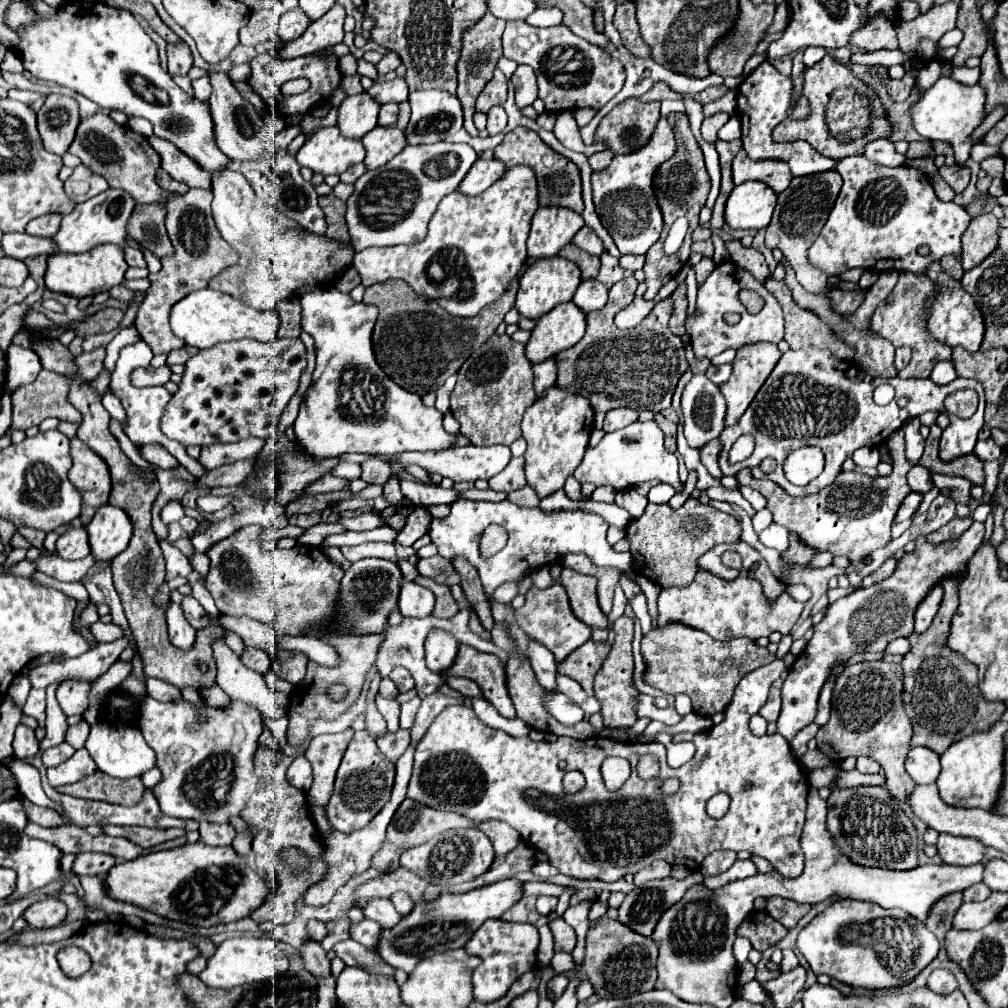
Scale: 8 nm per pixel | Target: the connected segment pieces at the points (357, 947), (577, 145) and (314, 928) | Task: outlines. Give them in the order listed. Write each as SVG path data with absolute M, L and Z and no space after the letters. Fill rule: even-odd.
M352 938L338 942L332 950L336 952L338 958L342 958L346 962L346 966L360 966L374 974L390 974L390 976L394 974L390 964L384 964L384 960L380 960L378 954L370 952L362 944L356 944Z
M565 110L555 114L555 124L553 132L555 136L564 144L566 148L571 150L582 152L590 157L592 154L607 149L604 142L593 143L593 148L588 148L583 144L579 127L573 117L574 111Z
M308 920L308 924L306 924L306 932L308 932L308 936L312 938L312 940L316 940L316 942L320 942L324 936L326 936L326 926L324 926L324 922L320 922L320 920Z

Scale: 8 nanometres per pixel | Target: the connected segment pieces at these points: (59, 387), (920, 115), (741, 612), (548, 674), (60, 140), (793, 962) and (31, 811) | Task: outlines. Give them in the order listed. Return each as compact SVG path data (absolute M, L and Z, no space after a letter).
M42 370L32 384L12 392L12 430L28 430L30 426L38 426L44 418L49 417L81 424L82 415L68 401L70 383L69 378L50 370Z
M940 78L936 80L934 86L930 86L928 90L924 90L920 94L920 98L910 106L910 116L912 116L912 124L916 128L916 132L924 138L930 140L942 140L942 142L950 142L954 150L954 156L958 164L966 162L970 157L970 148L974 146L974 140L970 140L968 136L972 134L972 130L982 122L984 114L984 90L974 84L974 86L964 86L956 80L950 78Z
M698 570L694 582L686 588L664 588L658 598L658 624L682 622L710 634L716 640L732 638L752 638L770 636L772 632L790 634L792 626L798 622L804 604L796 602L788 592L782 592L778 600L768 600L762 592L758 580L740 572L736 580L720 580L720 576L710 576L710 572Z
M528 640L528 660L536 672L538 682L546 690L556 690L556 660L544 644L536 644L536 640Z
M48 94L44 106L38 112L38 130L44 148L56 154L64 154L72 144L80 124L78 102L68 96Z
M785 949L782 954L783 958L780 964L782 972L789 972L799 965L799 960L792 950Z
M18 796L20 802L24 804L24 810L26 810L26 816L30 822L34 824L40 824L40 826L60 826L64 822L64 818L52 810L52 808L42 808L42 806L36 806L32 804L28 798L24 796Z

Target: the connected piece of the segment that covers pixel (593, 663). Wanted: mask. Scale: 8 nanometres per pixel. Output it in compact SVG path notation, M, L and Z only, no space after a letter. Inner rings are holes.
M588 640L586 644L576 648L572 654L568 654L558 664L558 672L570 676L572 680L576 680L588 696L594 696L594 690L592 690L594 676L600 670L602 662L606 660L608 652L610 652L610 646L606 642L596 644L596 642Z

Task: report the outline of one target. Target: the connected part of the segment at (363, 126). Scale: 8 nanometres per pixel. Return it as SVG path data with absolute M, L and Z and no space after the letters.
M368 94L346 96L338 110L338 128L342 136L360 140L366 132L378 126L380 104Z

